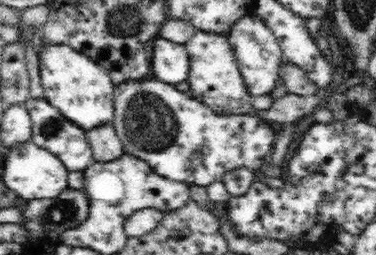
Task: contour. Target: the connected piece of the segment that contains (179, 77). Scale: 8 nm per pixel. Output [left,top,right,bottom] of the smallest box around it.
[152,37,190,84]

